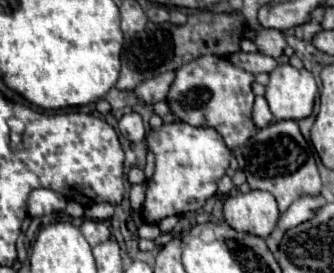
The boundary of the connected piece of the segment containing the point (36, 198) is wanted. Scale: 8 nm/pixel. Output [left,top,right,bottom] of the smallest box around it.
[28,188,68,218]

